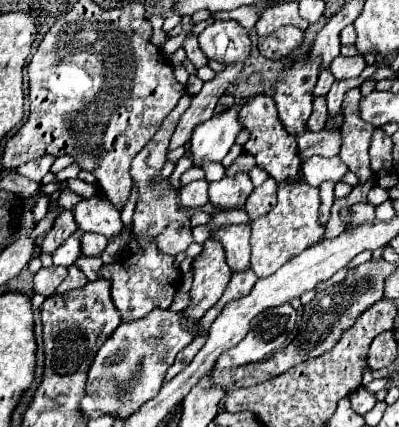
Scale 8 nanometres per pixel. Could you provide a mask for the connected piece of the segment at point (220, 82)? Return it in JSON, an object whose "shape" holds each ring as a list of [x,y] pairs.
{"shape":[[[240,63],[226,65],[226,69],[222,73],[216,73],[216,77],[212,81],[204,83],[202,91],[196,97],[192,97],[190,107],[180,117],[180,123],[178,123],[178,127],[176,127],[176,131],[172,133],[172,139],[170,139],[170,149],[182,147],[190,139],[194,127],[208,121],[214,115],[216,101],[226,91],[226,87],[240,75],[240,71],[242,71]]]}

